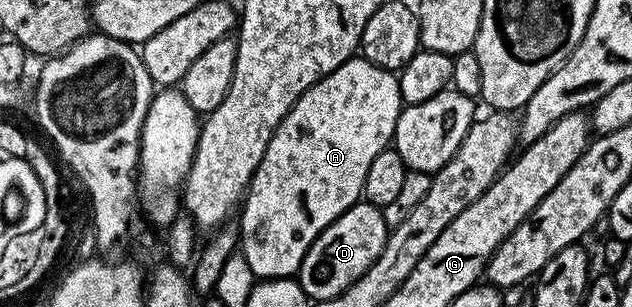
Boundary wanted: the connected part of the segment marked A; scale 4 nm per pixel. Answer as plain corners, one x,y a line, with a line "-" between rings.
354,55
321,81
316,81
281,120
243,198
239,220
239,253
250,264
254,278
292,278
311,243
335,219
362,200
371,159
390,148
403,108
398,74
375,67

